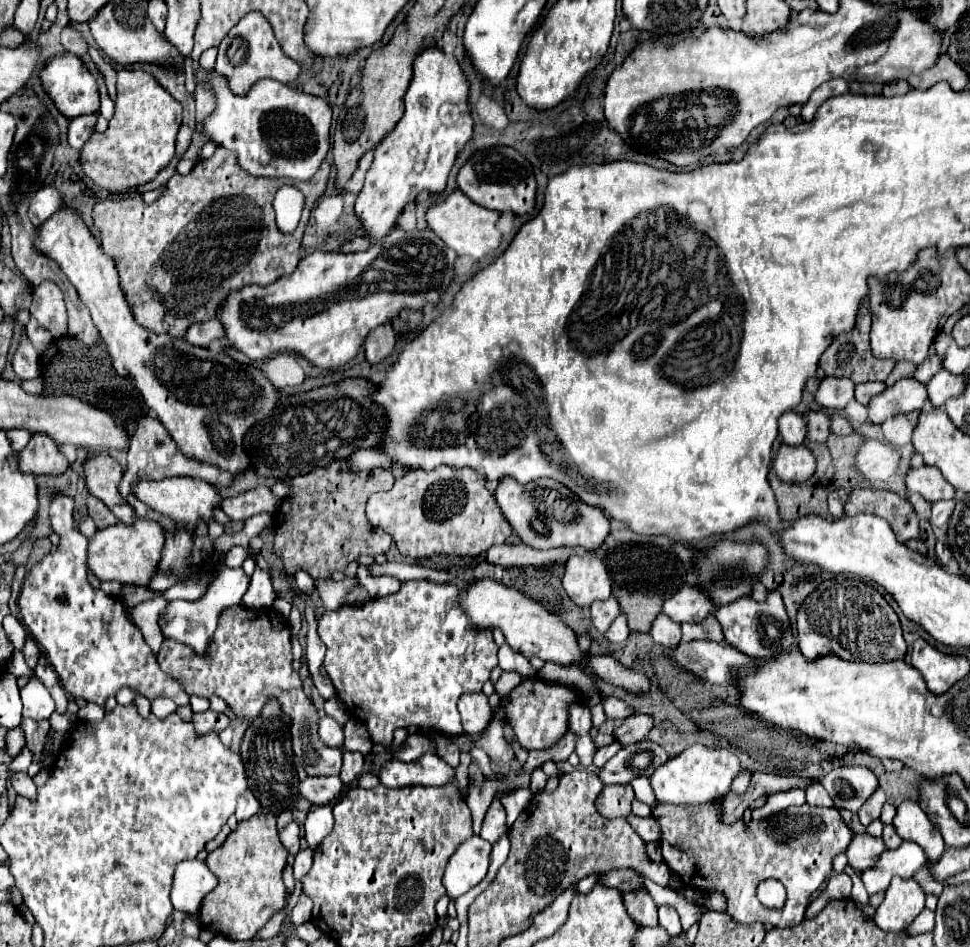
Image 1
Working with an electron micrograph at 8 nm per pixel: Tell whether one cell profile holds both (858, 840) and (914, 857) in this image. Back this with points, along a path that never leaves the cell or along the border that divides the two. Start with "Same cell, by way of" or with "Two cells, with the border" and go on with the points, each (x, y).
Two cells, with the border (860, 872), (875, 865), (881, 853), (886, 850)

